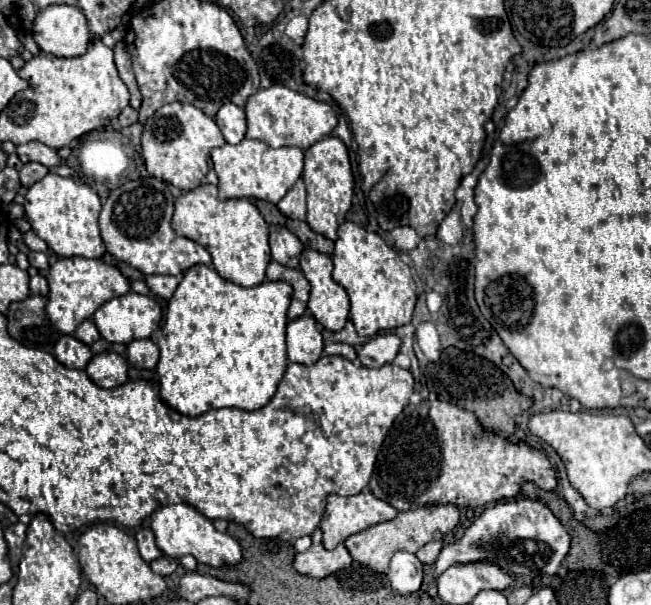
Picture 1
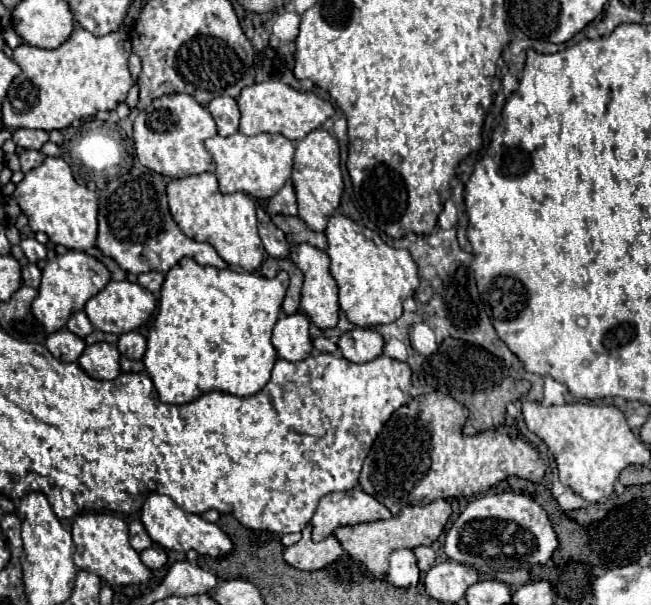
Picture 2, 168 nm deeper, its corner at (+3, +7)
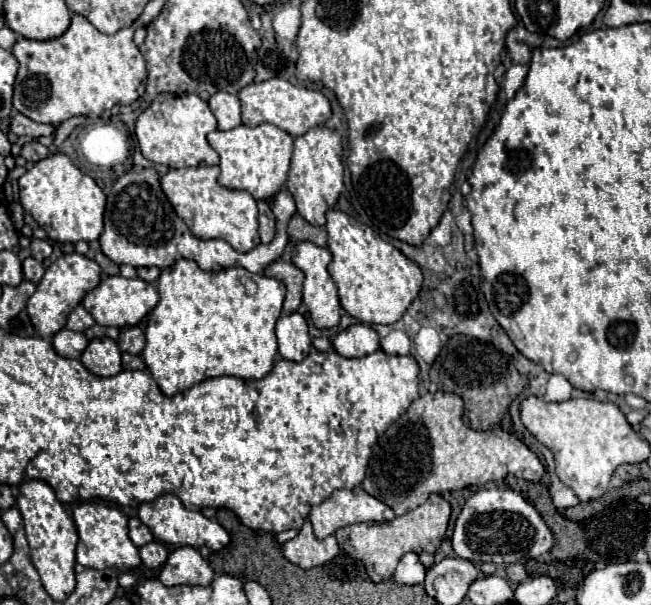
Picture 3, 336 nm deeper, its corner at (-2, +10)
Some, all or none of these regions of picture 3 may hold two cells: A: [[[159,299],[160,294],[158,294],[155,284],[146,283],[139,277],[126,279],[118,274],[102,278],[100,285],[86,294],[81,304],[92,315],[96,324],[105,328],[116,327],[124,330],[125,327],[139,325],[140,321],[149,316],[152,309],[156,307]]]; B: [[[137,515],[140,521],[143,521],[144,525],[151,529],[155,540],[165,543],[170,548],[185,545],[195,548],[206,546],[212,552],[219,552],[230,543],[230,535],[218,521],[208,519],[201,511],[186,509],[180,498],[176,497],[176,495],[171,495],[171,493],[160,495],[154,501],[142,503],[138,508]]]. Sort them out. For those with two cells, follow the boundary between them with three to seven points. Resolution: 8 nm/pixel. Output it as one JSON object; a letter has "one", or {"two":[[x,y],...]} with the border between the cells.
{"A":"one","B":"one"}

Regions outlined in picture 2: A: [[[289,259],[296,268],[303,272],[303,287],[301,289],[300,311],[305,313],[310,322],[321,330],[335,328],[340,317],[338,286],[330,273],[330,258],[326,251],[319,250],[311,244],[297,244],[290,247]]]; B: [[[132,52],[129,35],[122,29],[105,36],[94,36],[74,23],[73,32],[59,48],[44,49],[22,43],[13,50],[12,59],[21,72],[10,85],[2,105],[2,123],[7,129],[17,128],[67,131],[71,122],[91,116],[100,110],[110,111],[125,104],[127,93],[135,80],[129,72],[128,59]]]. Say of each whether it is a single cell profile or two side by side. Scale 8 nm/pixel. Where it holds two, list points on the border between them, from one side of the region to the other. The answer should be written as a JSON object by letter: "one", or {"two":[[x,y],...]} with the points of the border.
{"A":"one","B":"one"}

